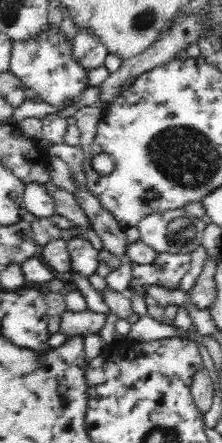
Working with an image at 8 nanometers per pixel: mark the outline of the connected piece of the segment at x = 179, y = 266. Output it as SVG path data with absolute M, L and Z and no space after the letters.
M157 253L156 260L153 263L147 265L139 265L136 263L131 264L131 273L132 273L132 281L130 282L130 287L135 288L143 293L144 298L148 301L149 299L145 296L145 292L143 292L144 287L156 286L160 285L160 287L172 287L172 290L178 288L178 282L188 269L190 268L190 254L170 254L170 253Z

